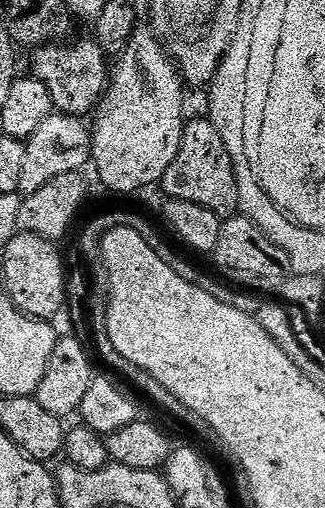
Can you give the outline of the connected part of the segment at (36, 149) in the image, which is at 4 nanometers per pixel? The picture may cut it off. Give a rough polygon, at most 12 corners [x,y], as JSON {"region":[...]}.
{"region":[[54,112],[25,142],[22,195],[84,171],[84,117]]}

